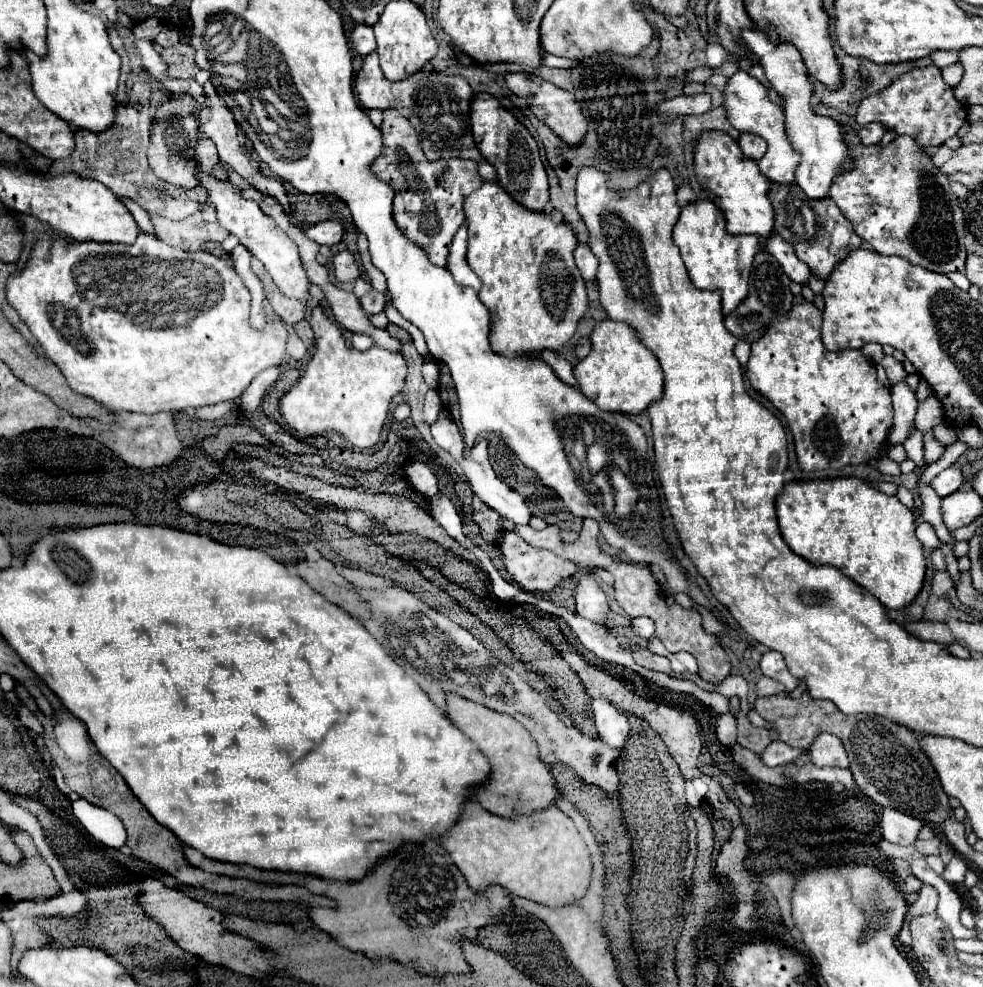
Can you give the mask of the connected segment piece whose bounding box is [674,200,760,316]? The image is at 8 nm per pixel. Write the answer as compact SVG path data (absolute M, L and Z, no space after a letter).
M700 200L696 204L688 204L680 212L678 224L674 228L674 244L680 248L692 284L702 290L720 290L722 310L726 316L732 314L734 308L748 294L748 278L750 278L754 256L760 250L760 240L756 236L728 234L726 220L720 208L710 200Z

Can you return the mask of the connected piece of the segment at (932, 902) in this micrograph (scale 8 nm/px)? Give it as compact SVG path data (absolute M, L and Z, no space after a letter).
M924 884L922 890L920 890L920 898L918 902L910 908L910 916L924 916L924 914L932 914L936 910L936 904L938 904L938 892L934 886L928 886Z

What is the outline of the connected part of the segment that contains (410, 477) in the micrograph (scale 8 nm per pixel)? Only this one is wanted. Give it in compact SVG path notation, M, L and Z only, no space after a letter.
M422 462L408 463L405 467L405 478L416 492L420 492L428 498L434 498L438 494L436 476Z

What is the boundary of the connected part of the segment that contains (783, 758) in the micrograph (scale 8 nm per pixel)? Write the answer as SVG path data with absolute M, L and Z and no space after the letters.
M774 740L766 752L762 754L762 762L766 766L782 766L782 764L788 764L792 760L796 760L798 756L802 756L804 750L798 750L798 748L792 748L780 740Z

